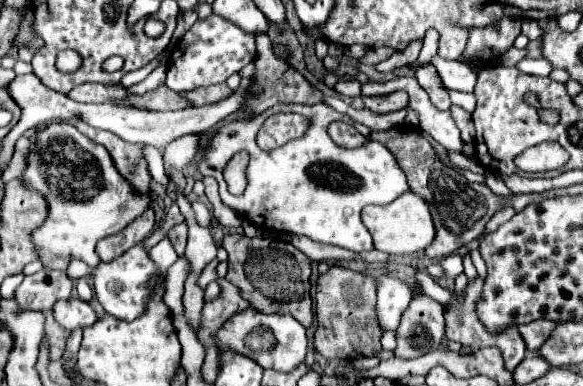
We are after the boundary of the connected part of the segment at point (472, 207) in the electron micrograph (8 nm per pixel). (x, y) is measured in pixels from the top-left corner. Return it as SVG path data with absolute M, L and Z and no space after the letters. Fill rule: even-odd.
M401 125L401 127L387 129L387 131L371 133L371 139L381 141L383 145L387 145L393 151L399 167L407 175L411 191L417 193L419 197L423 197L429 203L433 223L435 223L435 229L437 229L437 237L435 237L433 245L429 249L425 249L425 257L429 257L433 261L455 253L457 249L461 249L463 245L467 245L473 239L479 239L485 233L487 221L501 207L511 205L515 211L521 211L533 201L541 201L545 197L557 195L557 191L545 191L545 193L539 193L539 195L511 195L507 199L499 197L487 185L471 183L463 177L463 173L459 169L453 169L453 167L447 167L445 163L441 163L439 155L431 147L431 143L421 135L421 131L413 131L413 127Z

